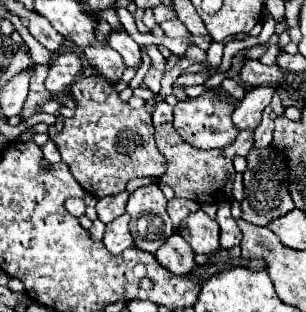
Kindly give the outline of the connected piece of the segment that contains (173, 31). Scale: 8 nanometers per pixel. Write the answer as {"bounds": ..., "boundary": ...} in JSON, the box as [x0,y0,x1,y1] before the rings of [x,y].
{"bounds":[161,18,189,40],"boundary":[[[175,18],[175,20],[169,20],[169,22],[163,22],[161,28],[163,28],[163,32],[165,32],[169,38],[183,38],[183,40],[187,40],[187,36],[189,36],[185,24],[183,24],[181,20],[177,20],[177,18]]]}

